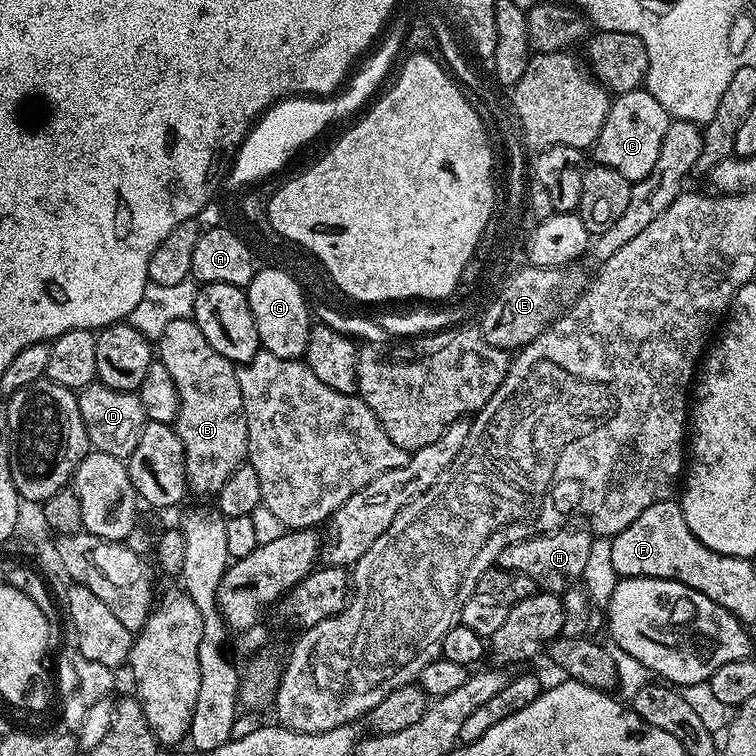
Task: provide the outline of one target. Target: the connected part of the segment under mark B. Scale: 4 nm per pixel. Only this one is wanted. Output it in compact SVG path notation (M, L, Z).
M191 318L172 321L162 330L158 339L158 358L173 376L174 386L178 386L180 405L174 427L184 447L184 474L188 477L188 487L200 496L215 497L222 490L226 478L230 478L230 474L245 463L248 454L246 414L242 406L242 390L238 386L237 365L222 358L222 354L218 354L218 350L206 342L202 330L198 330L196 321Z

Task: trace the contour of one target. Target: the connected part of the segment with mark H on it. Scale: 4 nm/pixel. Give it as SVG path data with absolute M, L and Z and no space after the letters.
M565 526L557 532L548 532L545 536L532 536L528 540L514 542L498 554L496 564L518 574L526 574L526 578L536 583L537 589L562 594L569 586L579 585L583 581L594 539L593 533L587 527L572 527L576 526Z

